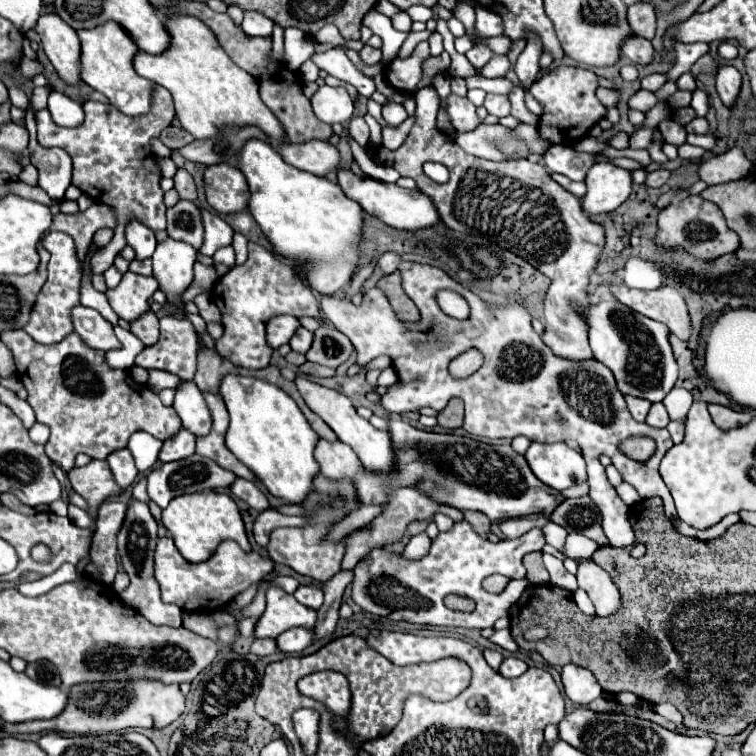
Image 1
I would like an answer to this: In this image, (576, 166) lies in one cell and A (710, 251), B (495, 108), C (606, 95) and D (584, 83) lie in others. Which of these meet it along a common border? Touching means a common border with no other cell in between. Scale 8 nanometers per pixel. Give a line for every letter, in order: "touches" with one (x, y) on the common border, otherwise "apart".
A: apart
B: apart
C: apart
D: touches (561, 144)

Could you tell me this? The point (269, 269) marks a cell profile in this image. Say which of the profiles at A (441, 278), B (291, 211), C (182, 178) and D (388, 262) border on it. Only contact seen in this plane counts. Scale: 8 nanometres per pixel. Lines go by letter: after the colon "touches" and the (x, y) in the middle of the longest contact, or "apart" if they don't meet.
A: touches (319, 307)
B: touches (305, 280)
C: apart
D: apart

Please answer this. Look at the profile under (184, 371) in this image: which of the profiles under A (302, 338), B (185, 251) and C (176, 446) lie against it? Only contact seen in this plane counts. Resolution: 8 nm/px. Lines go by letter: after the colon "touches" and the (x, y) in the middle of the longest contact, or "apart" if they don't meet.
A: apart
B: touches (194, 330)
C: apart

